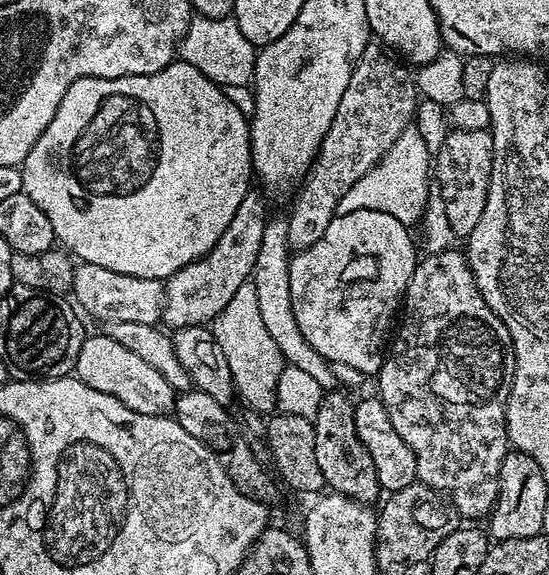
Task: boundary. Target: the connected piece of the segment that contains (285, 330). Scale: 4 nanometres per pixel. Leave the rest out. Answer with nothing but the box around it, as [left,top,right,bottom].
[251,215,339,392]

